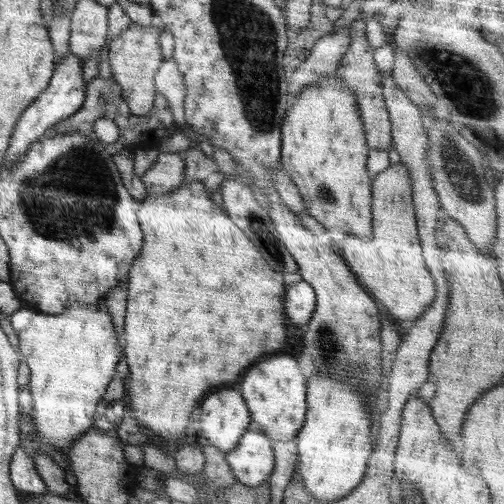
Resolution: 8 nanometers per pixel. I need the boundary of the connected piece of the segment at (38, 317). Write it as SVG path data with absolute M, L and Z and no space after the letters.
M102 298L90 304L74 303L64 312L53 315L21 308L9 318L19 338L18 353L31 370L27 385L32 394L33 408L30 416L37 430L36 439L52 445L54 450L60 452L74 444L76 438L80 438L80 434L84 434L94 424L94 417L98 414L96 405L110 381L118 376L116 364L120 362L121 348L118 346L118 337L105 300Z

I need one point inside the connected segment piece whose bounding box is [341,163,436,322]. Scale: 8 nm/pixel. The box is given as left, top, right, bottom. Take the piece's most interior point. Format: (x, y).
(390, 265)

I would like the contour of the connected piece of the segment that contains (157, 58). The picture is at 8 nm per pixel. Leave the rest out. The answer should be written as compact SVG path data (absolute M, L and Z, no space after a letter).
M131 24L119 35L110 38L109 52L106 53L110 58L112 78L122 87L121 95L129 106L130 112L135 115L146 114L155 101L155 74L158 67L162 64L163 54L159 41L162 24L152 24L140 27Z

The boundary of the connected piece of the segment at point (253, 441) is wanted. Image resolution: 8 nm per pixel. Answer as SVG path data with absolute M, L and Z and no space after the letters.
M253 426L241 436L236 448L225 452L225 459L237 483L255 487L269 480L275 465L272 440Z

